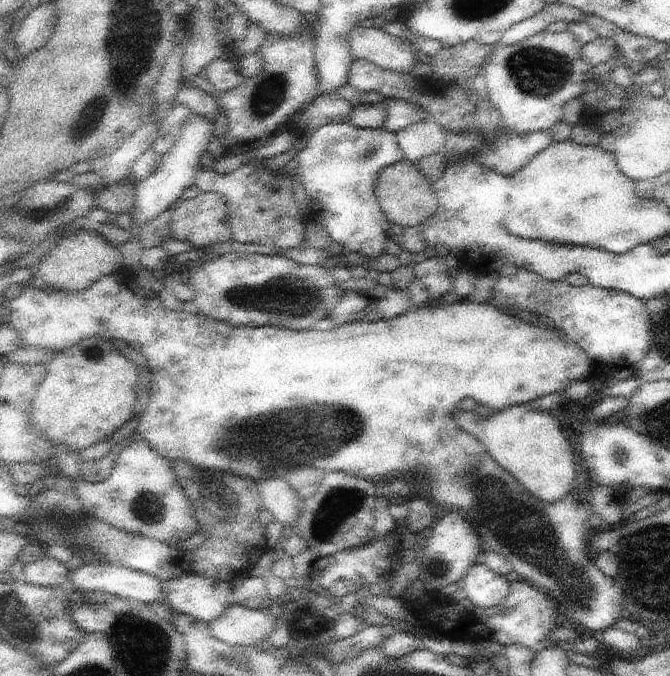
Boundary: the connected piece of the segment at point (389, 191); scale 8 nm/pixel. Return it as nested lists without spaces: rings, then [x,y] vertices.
[[[407,158],[380,172],[376,181],[376,196],[378,196],[378,202],[390,224],[399,224],[404,228],[424,224],[428,218],[432,218],[436,214],[436,210],[440,206],[433,183],[418,170],[416,162]]]

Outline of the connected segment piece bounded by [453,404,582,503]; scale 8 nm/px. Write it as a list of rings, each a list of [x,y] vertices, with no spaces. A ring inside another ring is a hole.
[[[519,404],[494,411],[490,418],[459,408],[453,415],[458,428],[480,440],[488,454],[538,500],[558,502],[574,490],[576,470],[582,468],[578,450],[574,442],[568,442],[560,422],[548,410],[540,412],[530,404]]]

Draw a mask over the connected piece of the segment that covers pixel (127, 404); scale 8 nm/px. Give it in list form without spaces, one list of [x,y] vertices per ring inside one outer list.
[[[88,337],[55,352],[46,378],[32,402],[32,424],[52,444],[84,450],[111,440],[112,434],[134,416],[139,399],[138,366],[118,351],[113,341]]]

